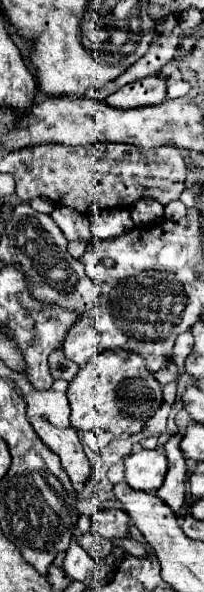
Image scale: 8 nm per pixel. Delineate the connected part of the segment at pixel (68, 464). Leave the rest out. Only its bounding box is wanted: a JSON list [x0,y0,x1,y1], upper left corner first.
[29,415,91,483]

